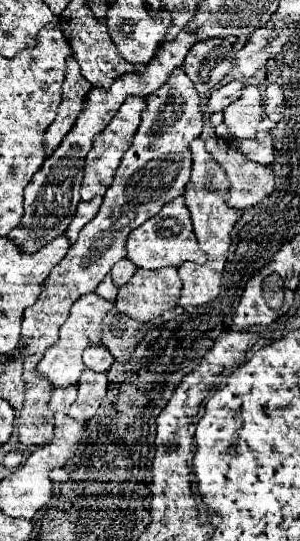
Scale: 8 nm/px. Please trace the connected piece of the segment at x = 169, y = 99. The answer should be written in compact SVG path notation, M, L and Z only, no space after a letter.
M174 69L168 81L154 93L144 97L146 109L142 123L134 135L132 147L124 153L116 171L112 187L108 187L98 215L84 225L76 245L72 245L66 257L50 271L44 291L38 301L24 311L22 335L18 351L24 359L24 409L18 417L18 439L22 445L48 445L54 439L54 413L48 409L54 385L34 371L44 351L58 341L58 331L70 315L70 307L84 293L96 291L98 283L110 273L116 261L126 257L126 239L132 229L154 217L170 199L184 195L190 183L190 143L200 137L206 127L206 113L202 111L200 95L182 69Z

